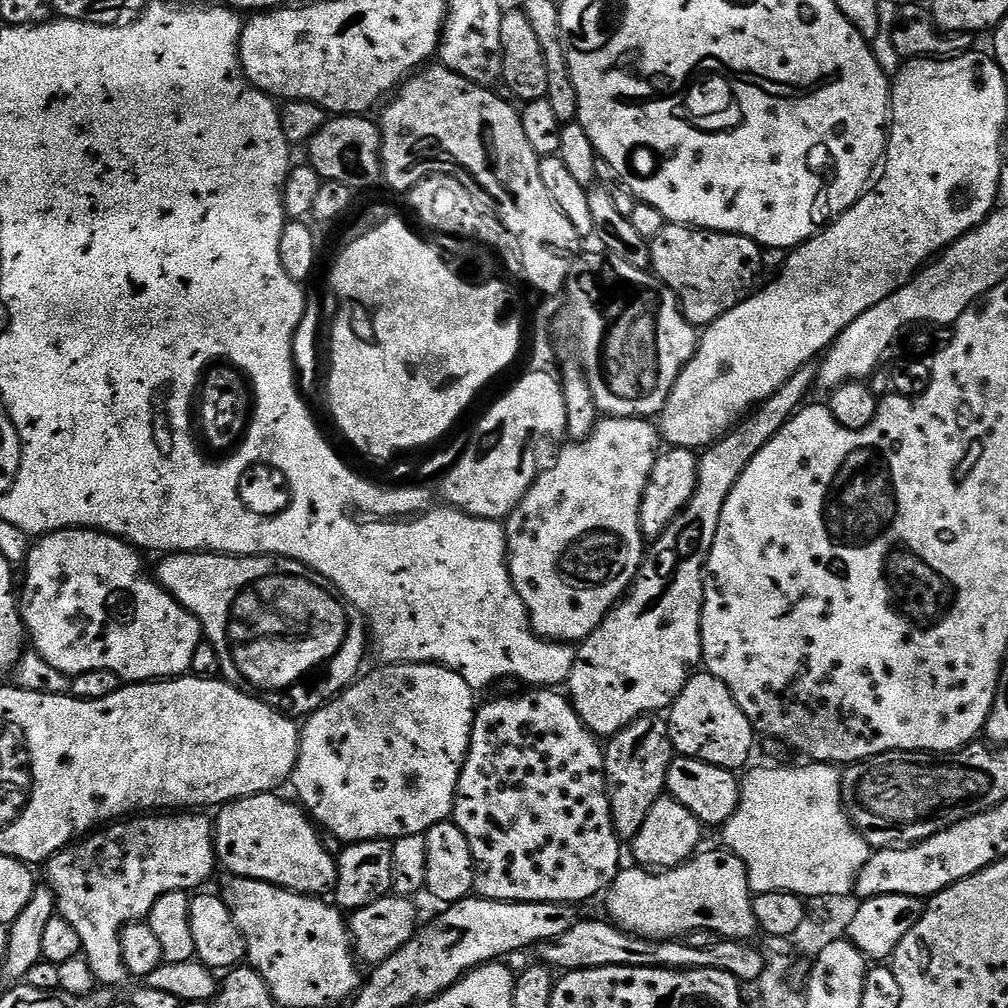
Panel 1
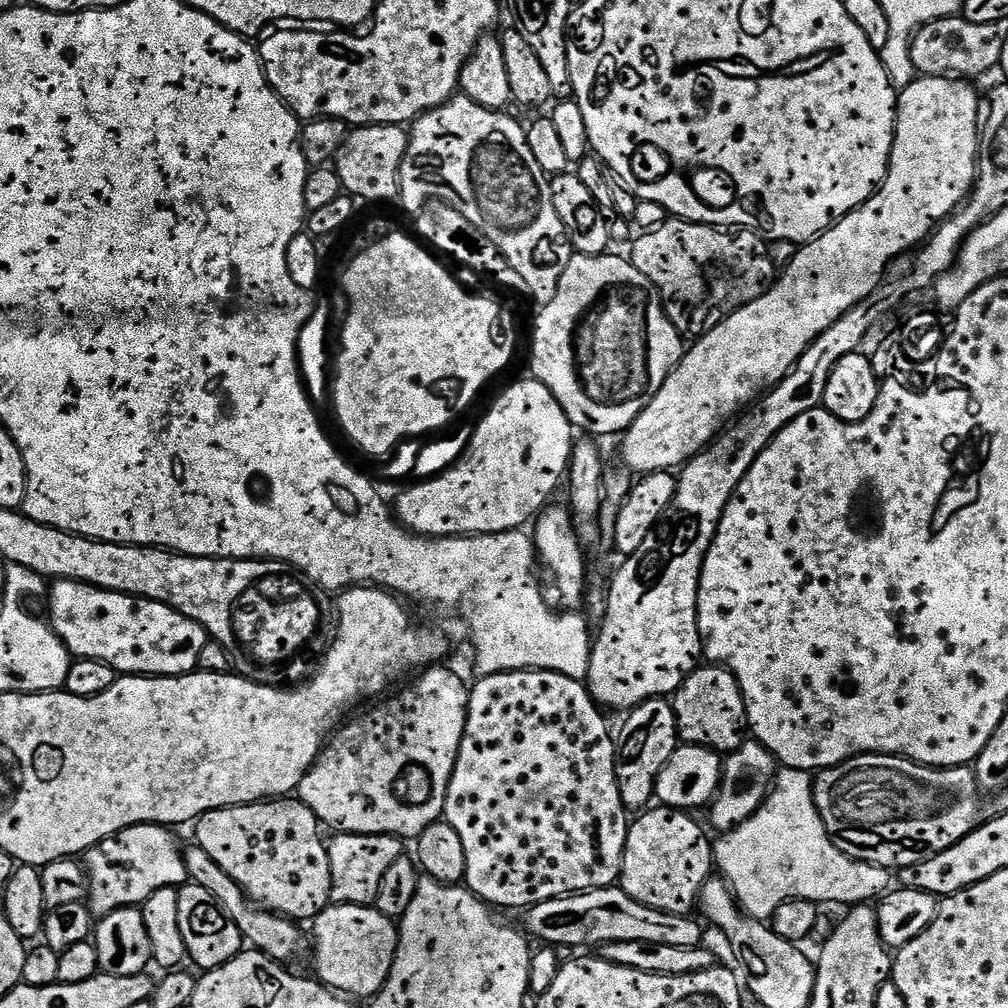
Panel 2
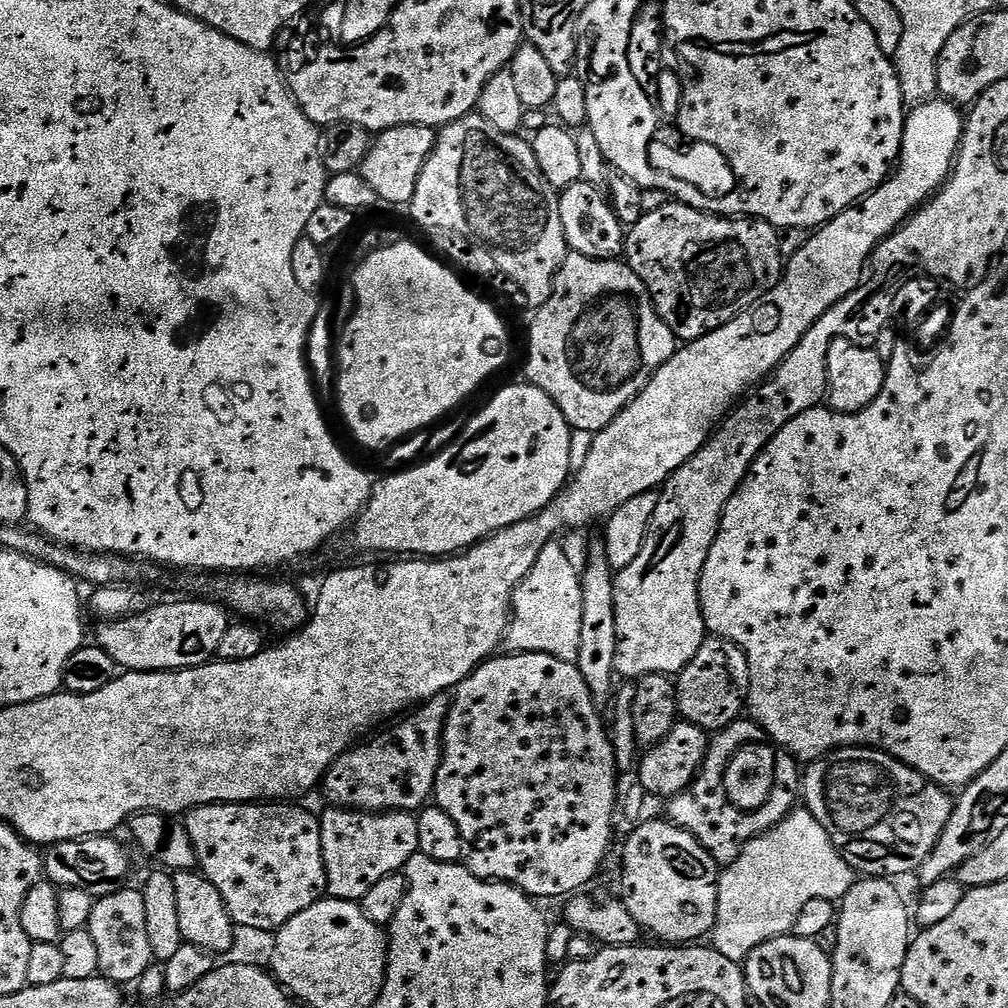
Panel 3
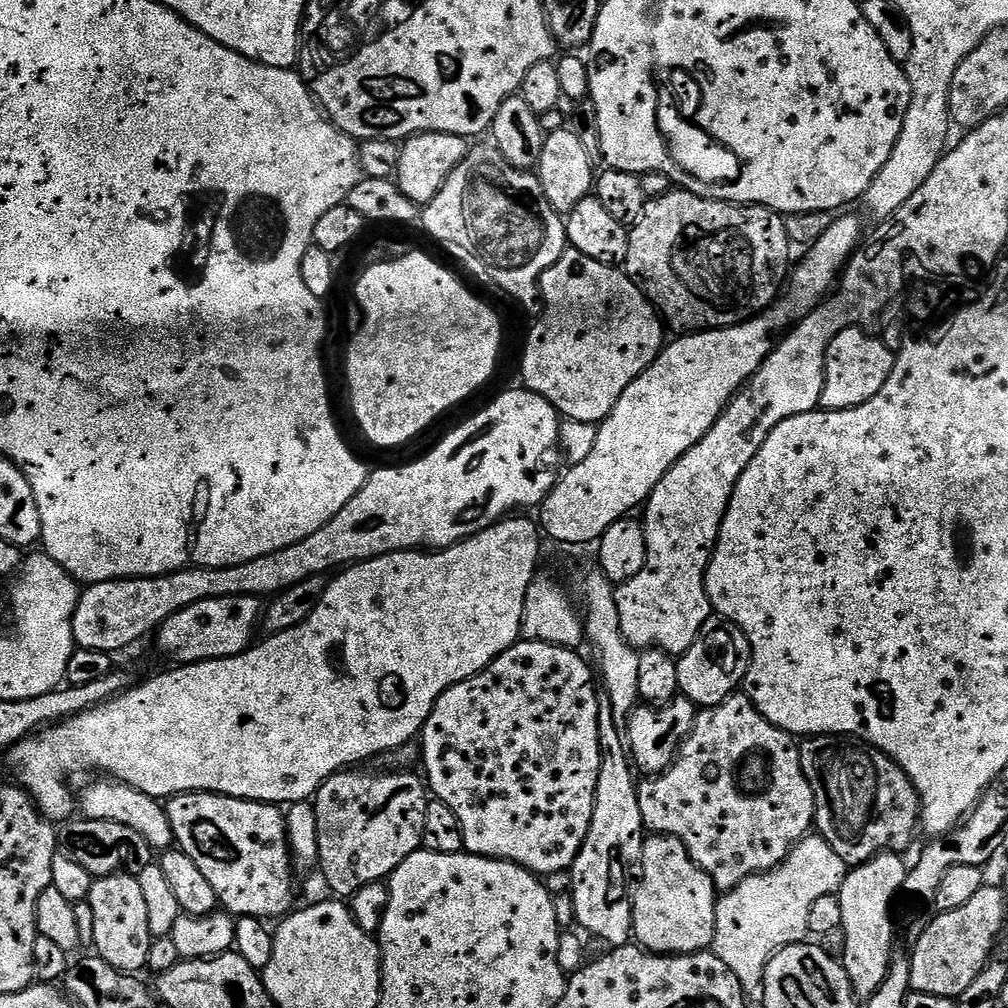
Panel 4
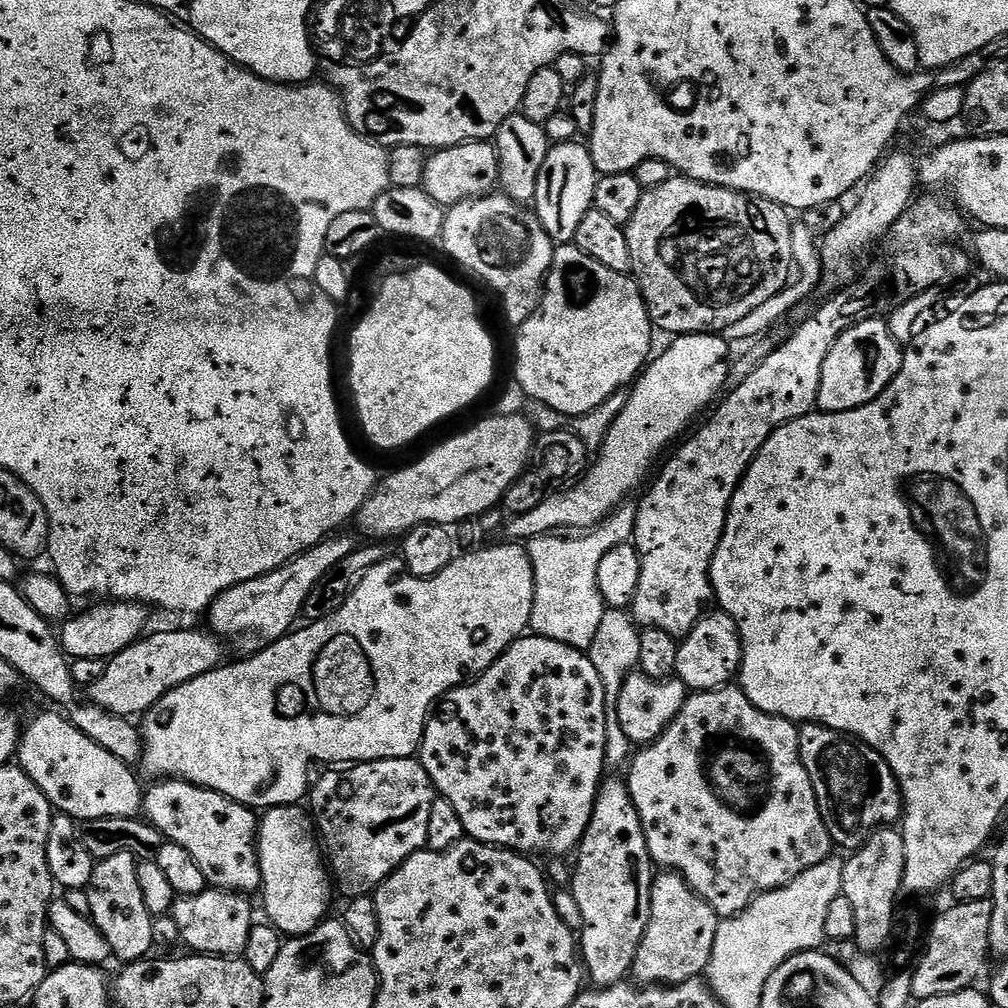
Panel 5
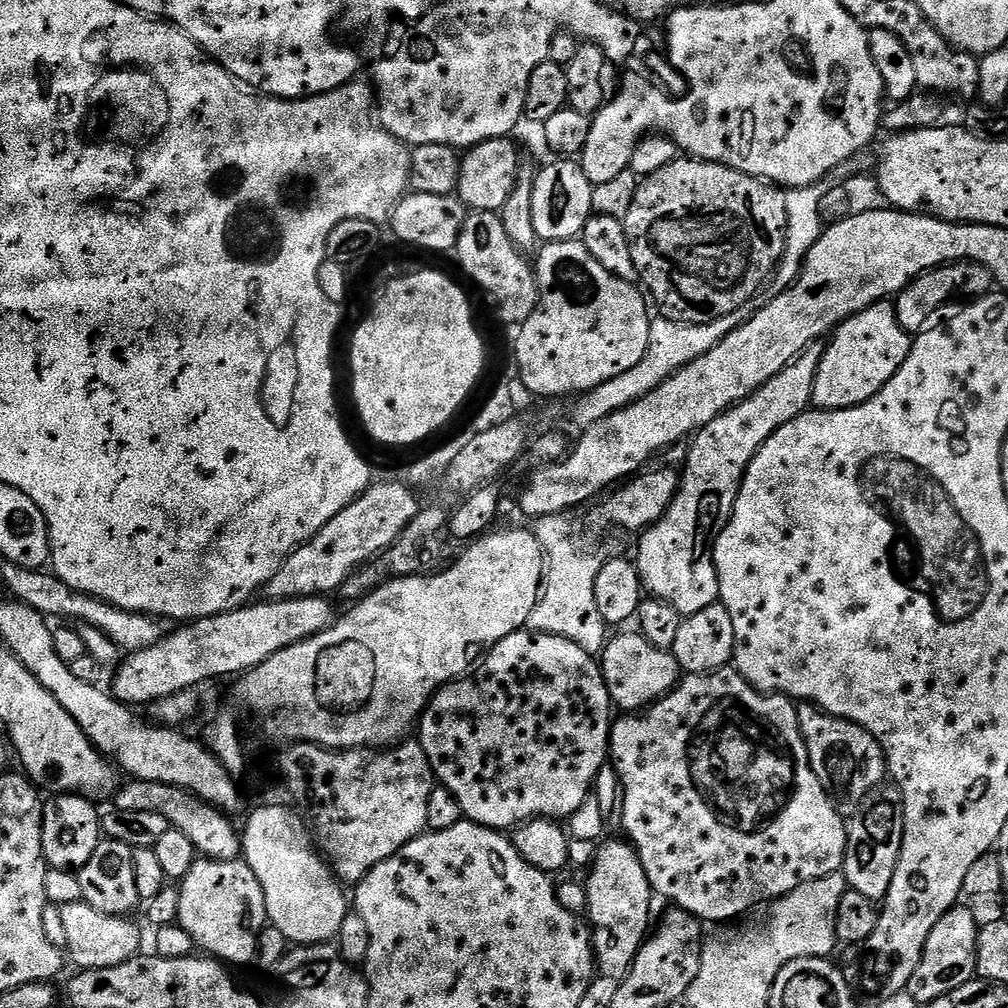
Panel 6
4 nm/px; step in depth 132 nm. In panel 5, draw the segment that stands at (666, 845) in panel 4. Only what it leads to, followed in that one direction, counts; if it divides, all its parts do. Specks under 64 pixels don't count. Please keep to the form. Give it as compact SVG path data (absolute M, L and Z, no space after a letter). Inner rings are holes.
M671 870L661 871L652 882L650 922L646 934L638 946L638 954L632 963L631 975L637 976L635 979L644 986L685 984L687 980L703 977L708 971L708 963L712 957L714 938L718 934L720 921L721 917L716 915L715 910L679 874Z

